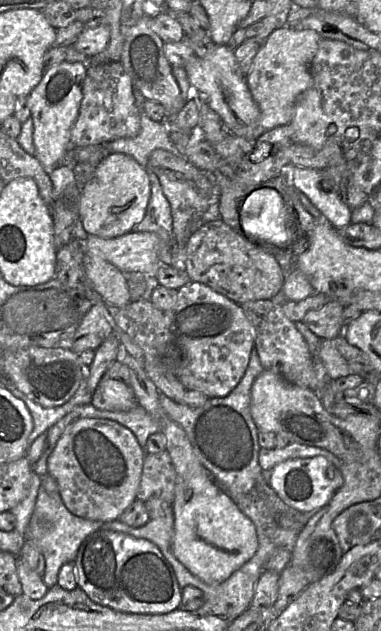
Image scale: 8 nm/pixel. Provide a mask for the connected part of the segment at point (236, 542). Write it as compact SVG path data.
M120 343L117 360L130 369L131 382L139 406L160 423L166 447L176 471L175 493L172 502L174 534L171 549L174 556L193 575L207 584L218 584L249 561L258 549L254 523L243 514L232 498L209 476L199 462L185 431L166 414L159 402L159 391L147 376L143 362L128 353Z

